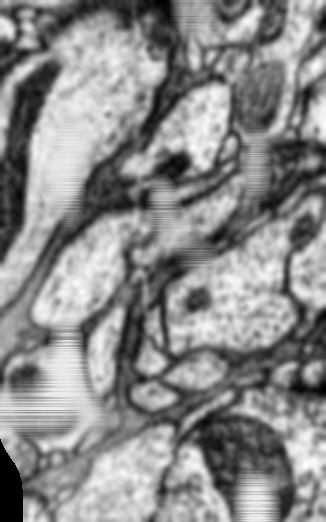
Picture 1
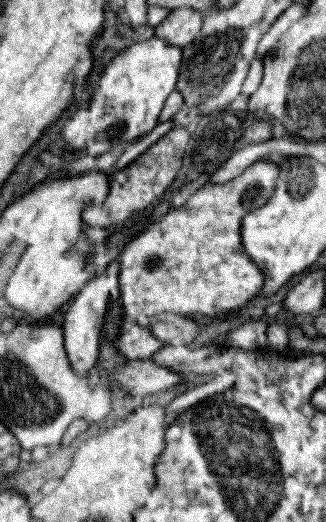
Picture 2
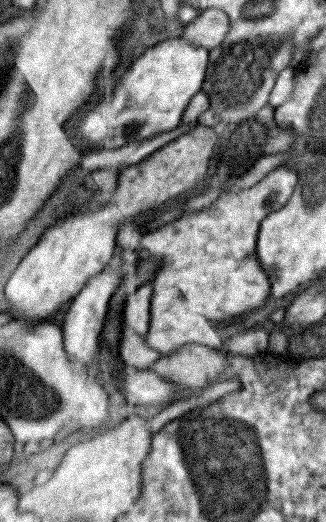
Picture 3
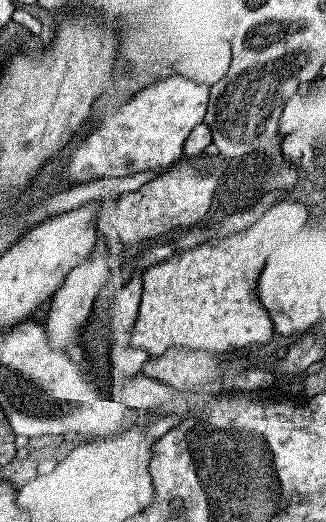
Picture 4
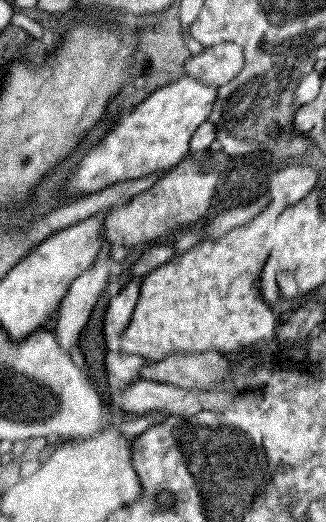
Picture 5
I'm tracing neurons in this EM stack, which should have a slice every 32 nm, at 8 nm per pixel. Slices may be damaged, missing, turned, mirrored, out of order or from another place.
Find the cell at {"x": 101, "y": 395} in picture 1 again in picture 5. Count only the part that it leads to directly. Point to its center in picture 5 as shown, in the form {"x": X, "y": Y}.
{"x": 74, "y": 316}

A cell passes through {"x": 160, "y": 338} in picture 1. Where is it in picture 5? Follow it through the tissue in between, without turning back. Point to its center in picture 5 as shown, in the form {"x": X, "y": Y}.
{"x": 118, "y": 315}

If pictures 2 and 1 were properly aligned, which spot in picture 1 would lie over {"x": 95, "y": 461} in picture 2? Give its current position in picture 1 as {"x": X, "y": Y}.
{"x": 108, "y": 472}

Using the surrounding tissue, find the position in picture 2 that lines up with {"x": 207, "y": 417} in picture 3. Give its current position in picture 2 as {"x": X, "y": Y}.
{"x": 222, "y": 406}

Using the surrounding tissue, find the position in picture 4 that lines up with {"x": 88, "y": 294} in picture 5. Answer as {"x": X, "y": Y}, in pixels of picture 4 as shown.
{"x": 88, "y": 284}

